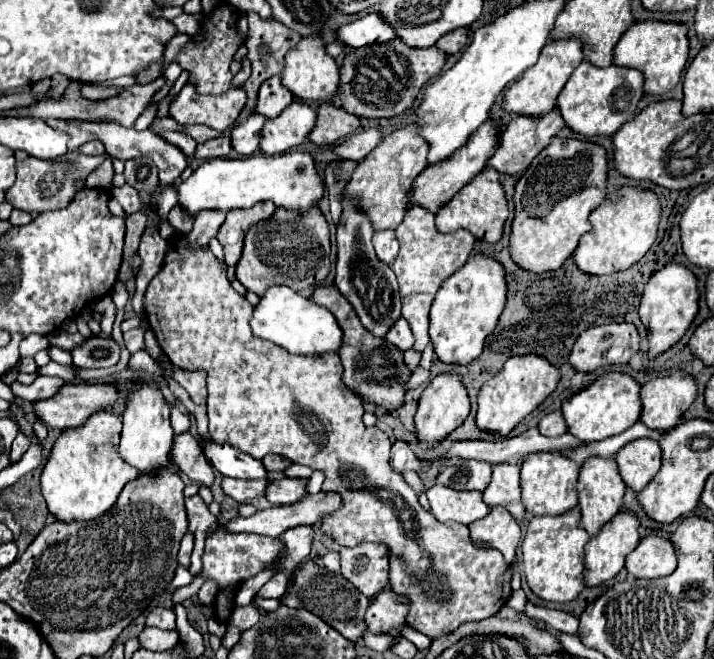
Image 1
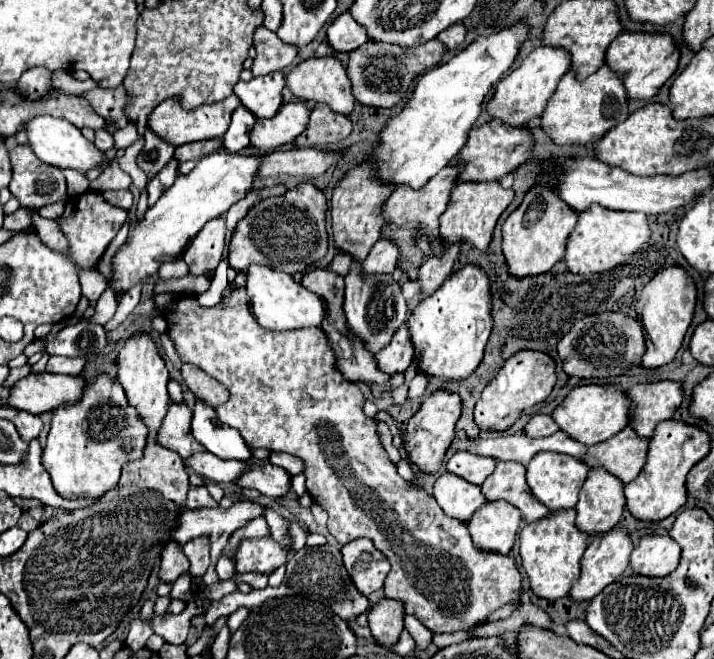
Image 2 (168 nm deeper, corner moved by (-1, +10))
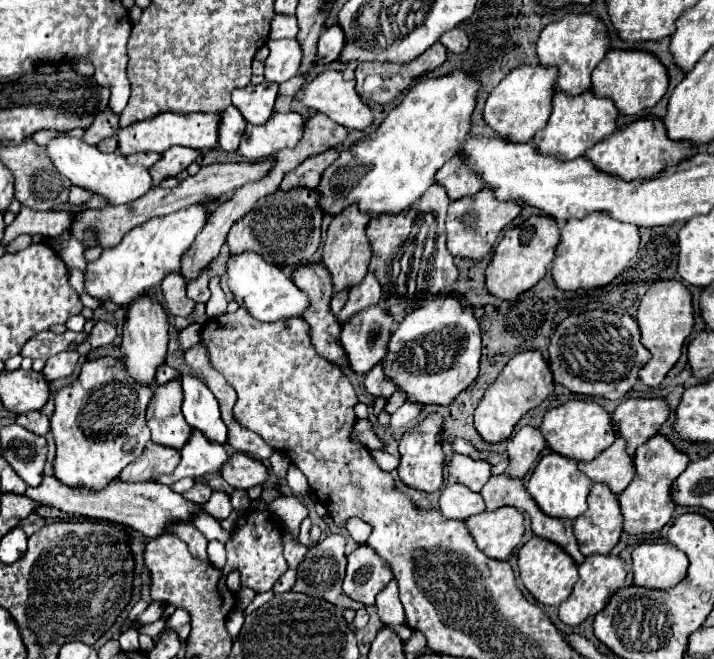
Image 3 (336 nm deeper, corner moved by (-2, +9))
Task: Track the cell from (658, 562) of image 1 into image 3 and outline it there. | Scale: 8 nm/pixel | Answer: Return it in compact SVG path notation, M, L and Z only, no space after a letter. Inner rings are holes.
M640 543L632 551L634 585L668 589L676 585L688 567L688 557L672 543Z

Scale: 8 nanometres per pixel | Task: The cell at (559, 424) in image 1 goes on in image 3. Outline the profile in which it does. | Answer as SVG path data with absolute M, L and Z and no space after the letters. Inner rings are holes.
M524 425L520 427L514 437L508 441L508 475L510 477L524 477L530 467L536 465L540 451L546 447L544 435L540 433L538 427Z

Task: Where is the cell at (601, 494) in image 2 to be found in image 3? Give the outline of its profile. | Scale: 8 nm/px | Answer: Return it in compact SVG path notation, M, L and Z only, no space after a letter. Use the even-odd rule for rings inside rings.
M594 483L588 495L588 511L584 511L580 517L574 519L574 537L578 539L580 553L592 555L592 553L610 553L612 547L618 543L622 533L622 513L618 505L618 495L612 493L606 485Z

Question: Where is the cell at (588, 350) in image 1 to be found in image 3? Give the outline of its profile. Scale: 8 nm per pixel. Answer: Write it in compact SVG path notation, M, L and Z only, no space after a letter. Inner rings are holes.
M586 311L564 319L550 339L550 369L554 381L578 395L606 399L624 397L638 381L638 371L650 361L648 349L640 343L638 323L630 315L612 311Z

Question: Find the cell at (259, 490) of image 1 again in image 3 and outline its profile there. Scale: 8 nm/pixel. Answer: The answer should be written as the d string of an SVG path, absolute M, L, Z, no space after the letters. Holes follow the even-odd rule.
M194 431L188 443L182 447L182 461L172 475L158 477L158 483L172 485L182 477L202 477L206 473L216 473L228 461L228 453L222 445L210 443L200 431Z

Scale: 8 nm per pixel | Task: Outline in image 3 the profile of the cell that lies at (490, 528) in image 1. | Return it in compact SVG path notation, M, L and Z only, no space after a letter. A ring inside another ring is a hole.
M514 507L472 515L466 525L478 549L492 559L508 559L524 535L524 515Z

